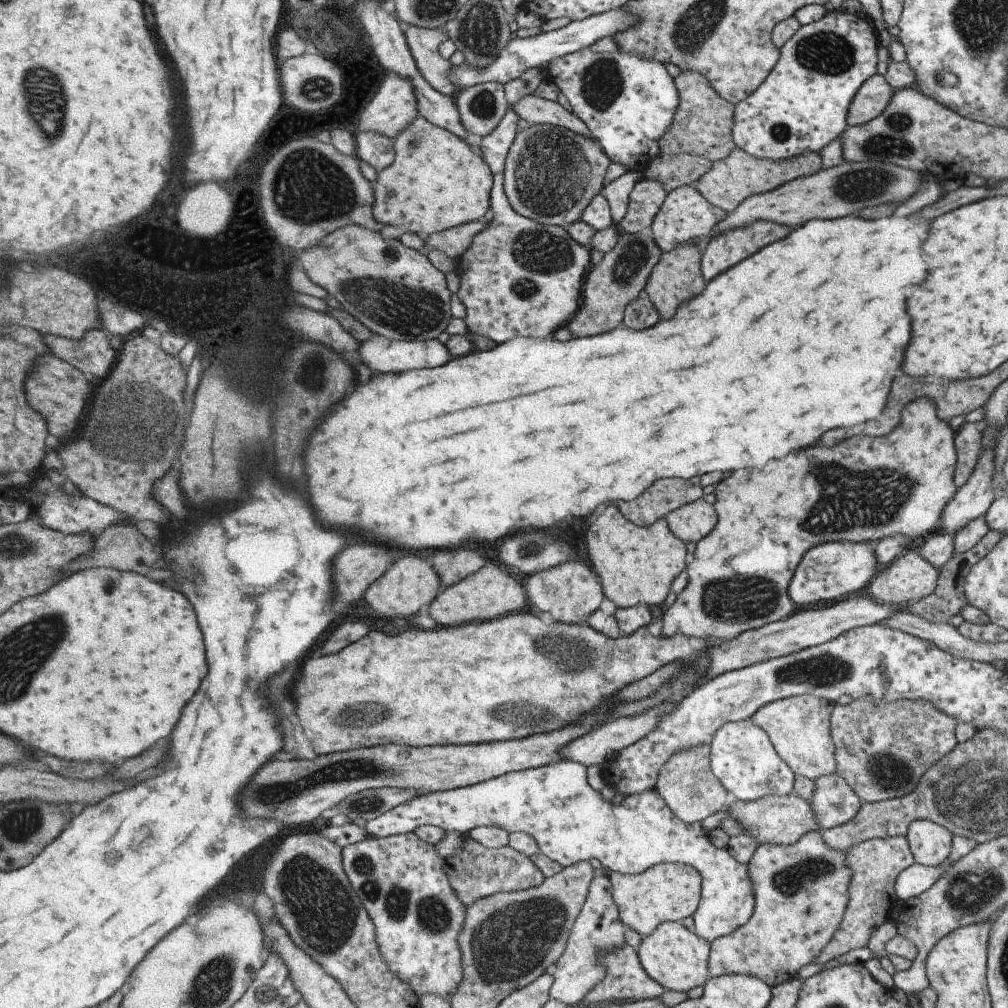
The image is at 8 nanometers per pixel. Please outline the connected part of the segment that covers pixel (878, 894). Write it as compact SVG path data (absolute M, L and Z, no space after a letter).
M887 837L884 839L869 839L850 846L846 851L846 865L852 870L852 875L848 884L848 901L838 924L836 931L832 934L829 942L817 953L812 960L815 964L825 964L827 960L841 956L849 952L852 948L865 947L870 934L885 920L891 919L897 898L894 895L894 882L898 874L914 863L911 851L909 850L905 837Z

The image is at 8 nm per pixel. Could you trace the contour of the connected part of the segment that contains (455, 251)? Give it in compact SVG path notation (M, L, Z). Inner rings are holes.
M473 221L472 223L465 223L464 225L428 236L421 252L428 254L429 251L438 250L452 256L454 259L460 259L471 246L476 234L484 231L484 228L490 224L491 222L481 223Z

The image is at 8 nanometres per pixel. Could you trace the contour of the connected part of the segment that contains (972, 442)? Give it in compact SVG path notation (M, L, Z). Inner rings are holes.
M981 419L974 423L965 421L955 431L953 444L956 463L952 479L957 489L966 483L976 467L976 462L982 452L982 430L987 427L988 424Z

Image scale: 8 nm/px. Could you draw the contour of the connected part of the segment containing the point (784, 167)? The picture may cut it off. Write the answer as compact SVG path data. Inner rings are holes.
M735 147L724 159L712 163L711 168L700 176L692 186L713 206L722 208L726 213L748 196L772 191L790 180L809 176L822 168L819 152L803 153L785 160L760 159Z

